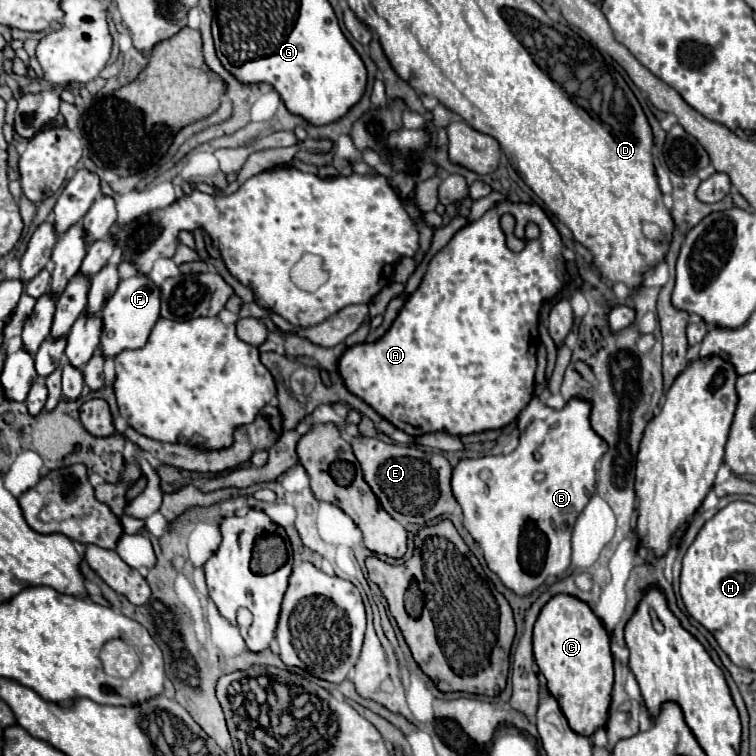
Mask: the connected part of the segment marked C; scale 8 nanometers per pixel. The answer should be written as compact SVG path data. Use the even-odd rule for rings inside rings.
M556 594L544 604L534 624L534 658L574 732L590 736L606 724L614 684L610 636L586 602L570 594Z

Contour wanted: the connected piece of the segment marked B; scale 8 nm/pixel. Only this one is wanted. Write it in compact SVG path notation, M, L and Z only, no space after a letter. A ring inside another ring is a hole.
M534 396L518 416L518 426L524 426L524 430L520 432L520 444L514 452L506 456L462 458L454 468L452 490L464 510L466 530L484 550L488 568L520 596L530 594L548 576L562 574L570 566L572 526L582 508L588 504L588 498L594 494L596 462L608 450L608 444L592 430L588 422L590 410L592 404L584 402L584 398L570 398L562 410L554 410ZM534 452L540 452L540 460L534 458ZM538 472L544 474L544 480L540 482L534 480L534 474Z

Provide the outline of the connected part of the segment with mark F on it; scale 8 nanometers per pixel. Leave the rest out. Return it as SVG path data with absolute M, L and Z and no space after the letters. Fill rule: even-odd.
M142 274L122 280L118 284L118 290L102 310L102 320L104 320L102 342L100 342L102 354L110 358L126 348L142 348L158 318L160 318L160 288L148 276Z

